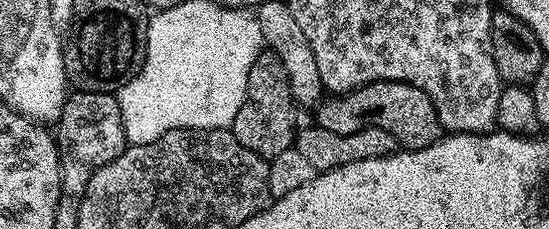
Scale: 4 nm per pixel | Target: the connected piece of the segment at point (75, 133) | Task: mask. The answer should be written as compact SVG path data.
M70 92L65 98L61 117L55 122L55 140L61 180L67 183L68 192L70 189L74 195L80 194L99 167L111 163L111 159L127 148L123 115L116 96L112 92Z

